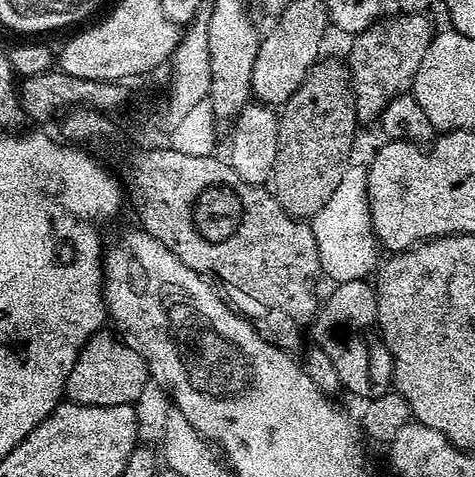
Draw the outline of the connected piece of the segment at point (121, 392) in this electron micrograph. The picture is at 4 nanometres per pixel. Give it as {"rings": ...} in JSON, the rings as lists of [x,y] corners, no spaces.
{"rings":[[[96,332],[85,342],[85,346],[80,348],[65,385],[65,396],[70,403],[102,408],[122,404],[134,405],[135,399],[146,390],[147,384],[149,385],[147,363],[141,358],[141,354],[137,354],[137,350],[119,339],[118,335],[108,332]]]}

